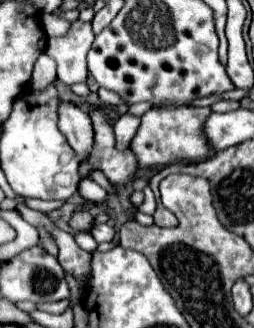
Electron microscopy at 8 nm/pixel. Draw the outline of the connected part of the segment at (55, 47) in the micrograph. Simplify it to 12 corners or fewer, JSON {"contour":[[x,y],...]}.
{"contour":[[76,21],[62,37],[48,39],[46,53],[66,85],[88,77],[86,55],[94,33]]}

